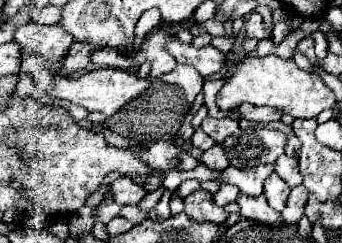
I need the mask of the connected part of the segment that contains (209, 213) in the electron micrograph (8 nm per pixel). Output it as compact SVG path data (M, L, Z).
M202 188L184 198L184 212L192 220L198 220L198 222L204 222L204 220L226 222L226 218L228 218L228 212L214 202L214 196L210 192L206 192Z

